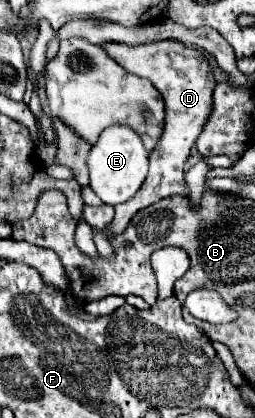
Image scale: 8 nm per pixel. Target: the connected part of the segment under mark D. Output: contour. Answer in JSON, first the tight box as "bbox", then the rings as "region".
{"bbox":[107,40,215,236],"region":[[[161,40],[161,42],[151,42],[151,44],[139,44],[139,46],[127,46],[127,44],[107,44],[107,54],[119,62],[127,72],[147,78],[165,98],[167,106],[167,120],[165,120],[165,130],[161,140],[157,142],[157,148],[149,156],[149,174],[147,180],[143,182],[139,192],[127,202],[115,206],[115,216],[107,226],[107,236],[117,236],[121,234],[135,212],[141,208],[147,208],[155,204],[157,200],[165,196],[189,196],[187,184],[185,184],[185,160],[189,158],[191,146],[201,134],[205,122],[209,120],[213,112],[213,90],[215,90],[215,76],[213,70],[209,68],[207,58],[195,50],[187,48],[185,44],[177,40]]]}

